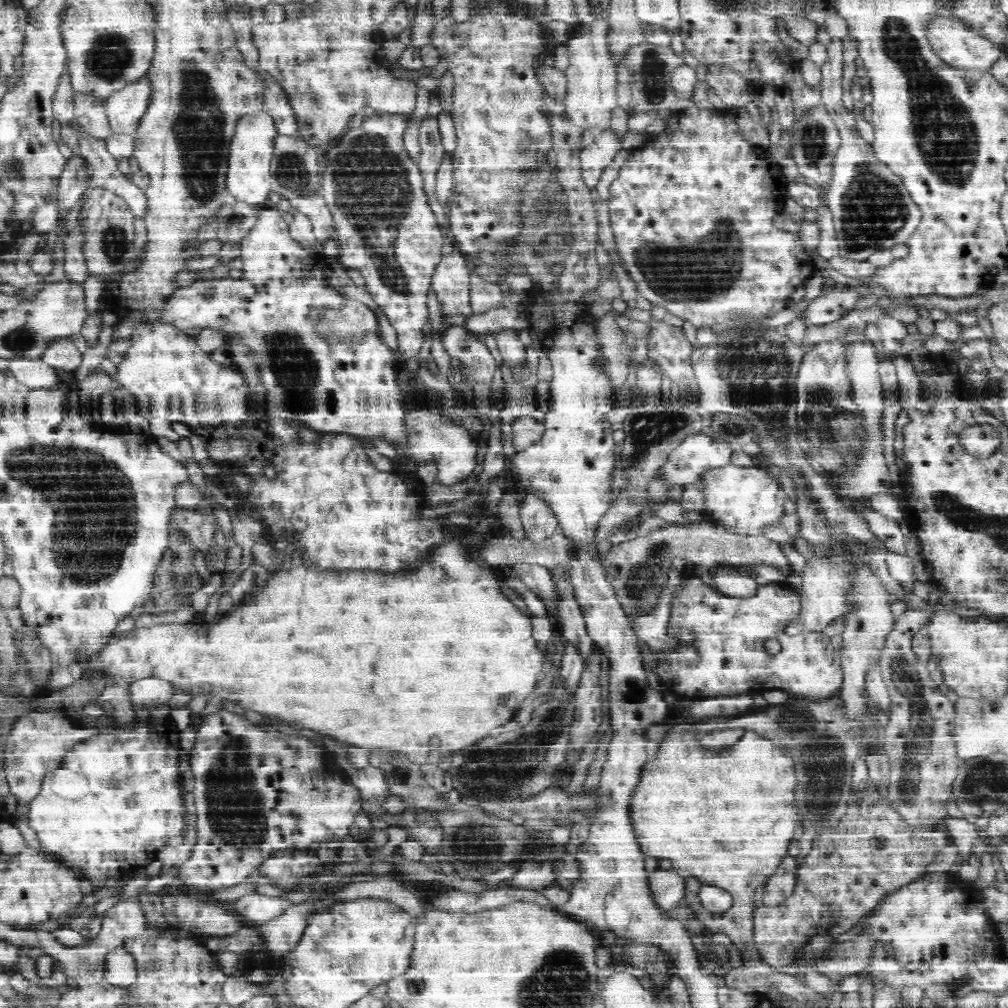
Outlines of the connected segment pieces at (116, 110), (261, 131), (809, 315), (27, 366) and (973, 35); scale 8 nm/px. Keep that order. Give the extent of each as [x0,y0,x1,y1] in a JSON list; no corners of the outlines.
[[103,77,150,134],[225,110,276,205],[804,290,859,325],[10,356,58,388],[928,17,1004,70]]

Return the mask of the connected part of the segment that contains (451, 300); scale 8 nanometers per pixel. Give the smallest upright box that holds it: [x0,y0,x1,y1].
[432,252,474,315]

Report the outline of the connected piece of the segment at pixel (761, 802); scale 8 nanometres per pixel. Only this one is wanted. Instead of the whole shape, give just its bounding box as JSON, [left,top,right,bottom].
[627,722,799,962]

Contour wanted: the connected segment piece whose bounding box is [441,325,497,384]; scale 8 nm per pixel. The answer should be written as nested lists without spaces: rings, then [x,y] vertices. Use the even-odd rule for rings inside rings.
[[[458,325],[444,330],[441,337],[450,356],[456,356],[466,363],[478,377],[478,382],[490,384],[497,366],[482,338],[475,337]]]

